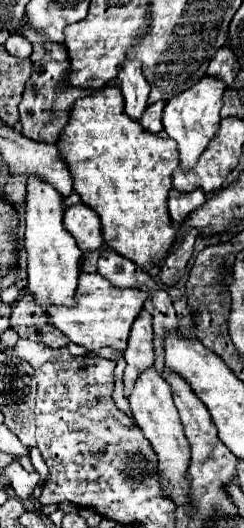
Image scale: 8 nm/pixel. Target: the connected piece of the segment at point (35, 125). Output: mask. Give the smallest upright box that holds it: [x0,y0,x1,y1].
[20,20,96,142]

